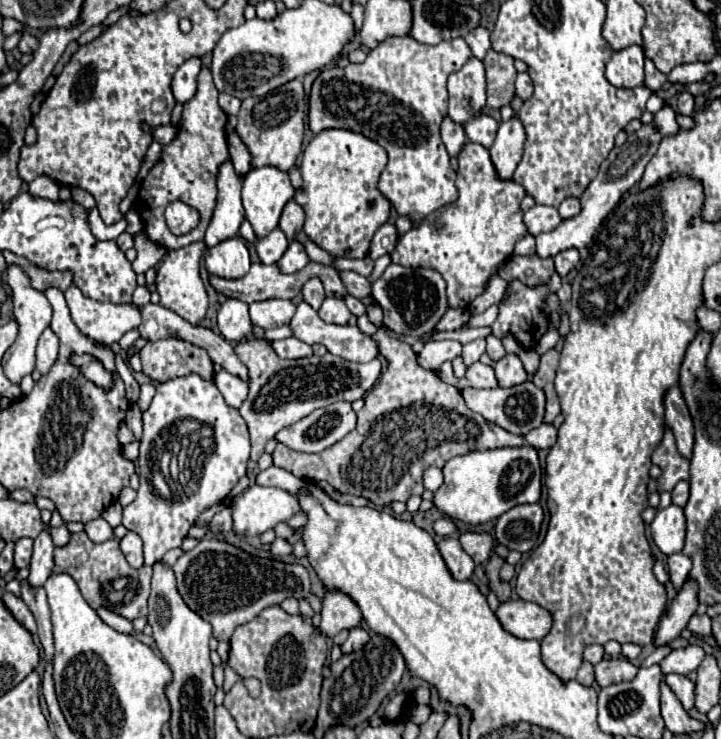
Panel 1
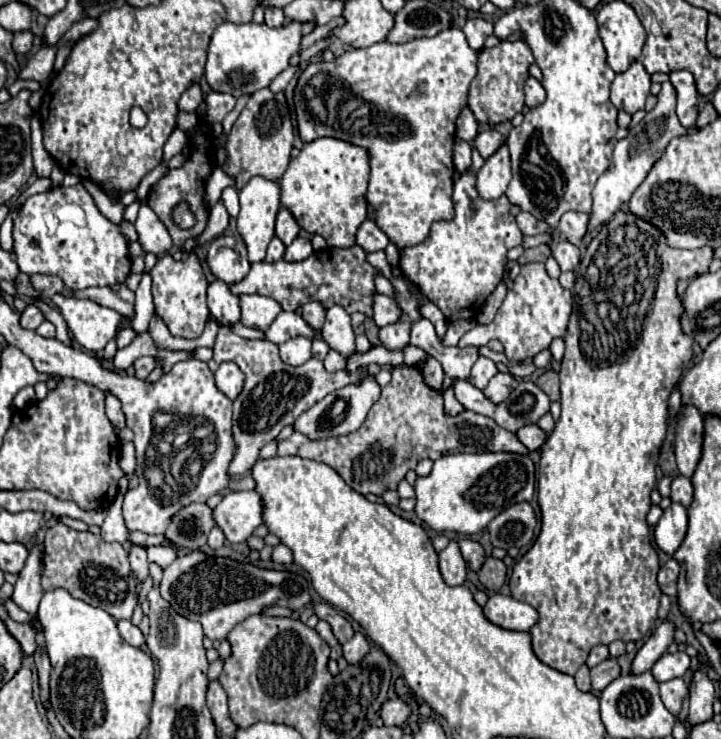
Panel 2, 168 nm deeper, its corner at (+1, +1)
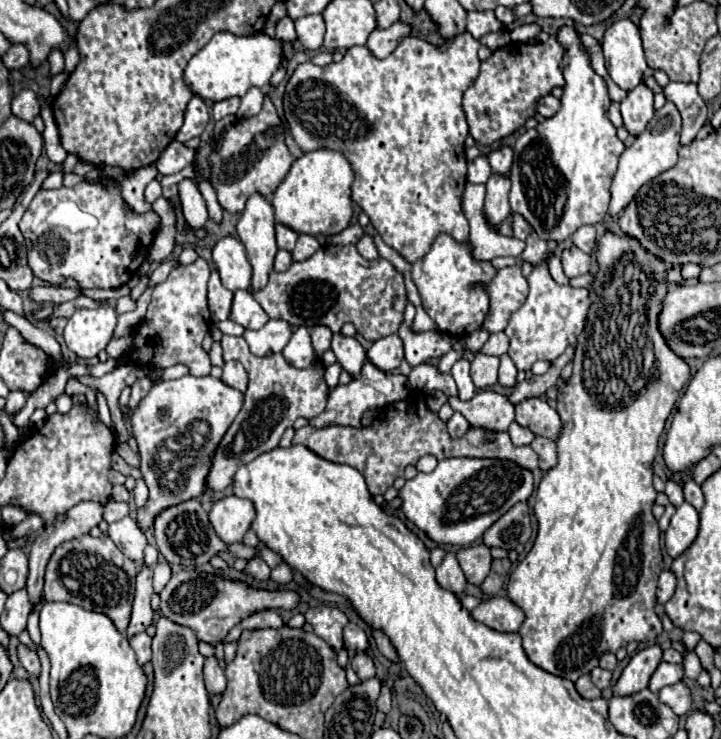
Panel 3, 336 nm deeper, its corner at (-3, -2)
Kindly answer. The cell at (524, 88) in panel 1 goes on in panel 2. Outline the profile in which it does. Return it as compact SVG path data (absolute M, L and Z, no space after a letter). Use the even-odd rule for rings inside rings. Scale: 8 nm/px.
M528 78L526 86L524 86L524 94L526 94L526 106L528 108L534 108L534 106L540 106L544 100L546 100L546 90L544 86L536 80L536 78Z

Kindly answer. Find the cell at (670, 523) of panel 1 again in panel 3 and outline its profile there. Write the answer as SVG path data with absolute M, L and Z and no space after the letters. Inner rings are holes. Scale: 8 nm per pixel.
M690 503L676 507L672 521L666 529L666 551L670 557L684 553L698 535L698 511Z

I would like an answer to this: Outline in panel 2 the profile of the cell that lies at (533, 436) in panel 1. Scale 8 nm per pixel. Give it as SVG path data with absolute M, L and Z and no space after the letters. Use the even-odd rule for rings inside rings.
M528 424L528 426L522 426L518 432L516 432L518 440L532 452L532 450L538 450L544 442L546 442L546 434L536 426L536 424Z

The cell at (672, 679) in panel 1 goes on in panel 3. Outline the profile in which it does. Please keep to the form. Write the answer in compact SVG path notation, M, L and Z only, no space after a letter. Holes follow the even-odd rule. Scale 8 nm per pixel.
M678 681L678 683L674 683L674 685L664 687L664 689L658 693L658 697L660 697L662 703L670 705L676 715L686 715L686 713L690 711L690 707L692 707L690 689L688 689L688 685L686 685L684 681Z

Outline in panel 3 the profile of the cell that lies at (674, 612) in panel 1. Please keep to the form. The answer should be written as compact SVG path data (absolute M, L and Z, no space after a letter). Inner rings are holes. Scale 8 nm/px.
M650 645L642 651L638 651L630 663L624 667L622 677L614 685L614 695L628 695L628 693L638 693L640 689L648 687L650 675L656 671L658 663L662 661L662 647Z

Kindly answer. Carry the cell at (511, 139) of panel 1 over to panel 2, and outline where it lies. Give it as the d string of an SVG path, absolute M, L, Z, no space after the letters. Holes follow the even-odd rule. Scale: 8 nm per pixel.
M506 144L484 162L484 166L478 170L476 174L476 188L478 194L484 200L494 200L500 198L510 182L512 174L510 174L510 158L508 158L508 148Z

